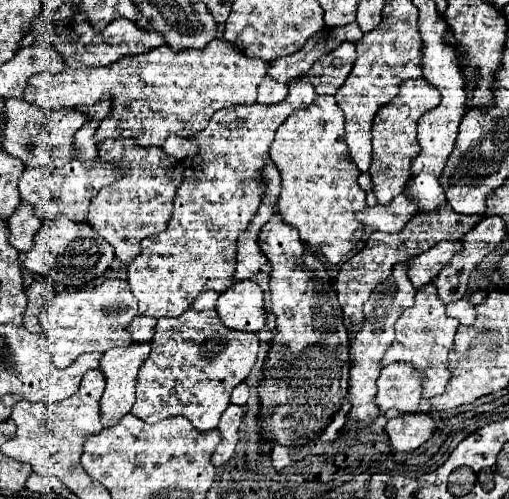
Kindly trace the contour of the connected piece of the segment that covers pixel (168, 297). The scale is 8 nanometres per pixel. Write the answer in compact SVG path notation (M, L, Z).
M301 78L289 82L289 94L285 102L279 102L277 106L231 106L221 112L217 112L205 130L195 134L191 140L199 144L199 154L185 160L185 178L177 190L177 196L173 200L173 214L169 218L167 230L163 230L157 236L145 238L141 242L141 254L135 262L131 262L131 272L127 268L129 286L131 292L139 300L139 314L151 316L151 318L171 318L177 314L183 314L189 304L205 290L225 292L233 286L233 266L235 266L235 254L237 254L237 236L249 226L251 218L255 216L259 204L261 204L261 192L263 192L263 180L261 170L265 164L265 158L269 156L269 144L275 138L277 128L299 108L309 106L317 98L315 88L307 86Z

